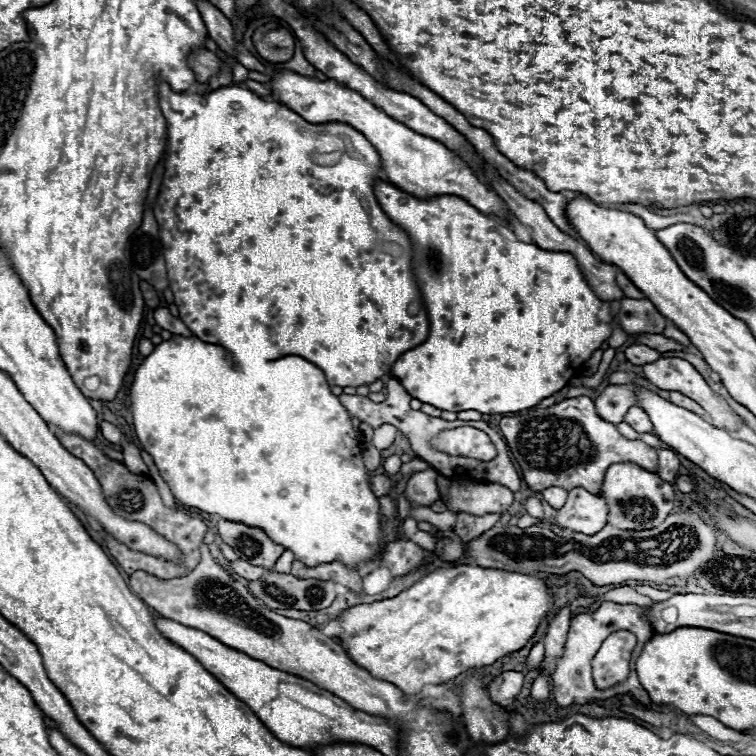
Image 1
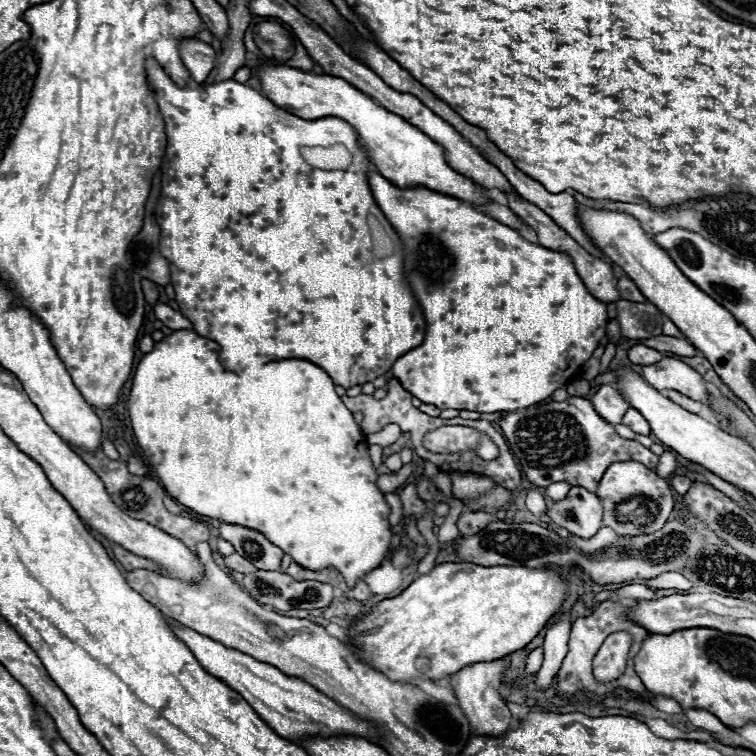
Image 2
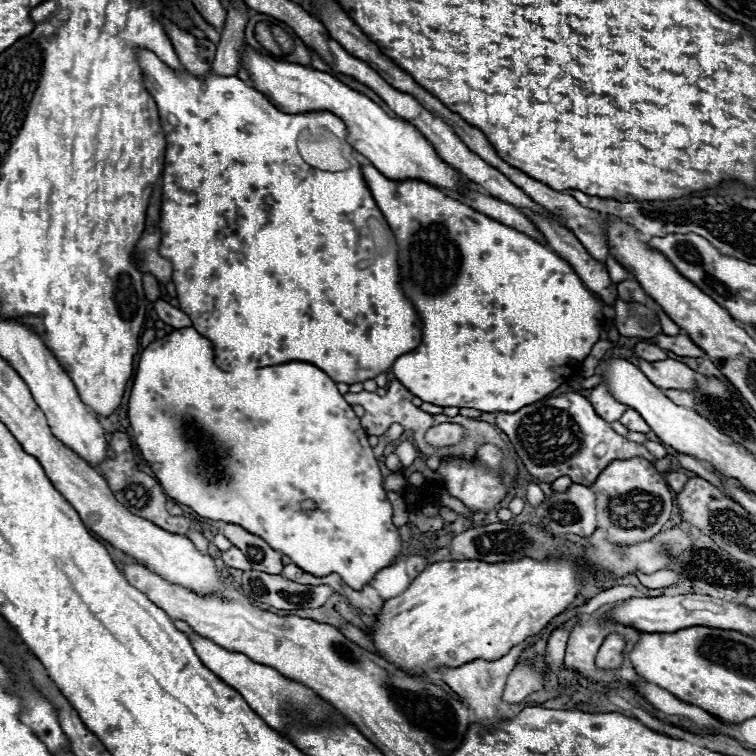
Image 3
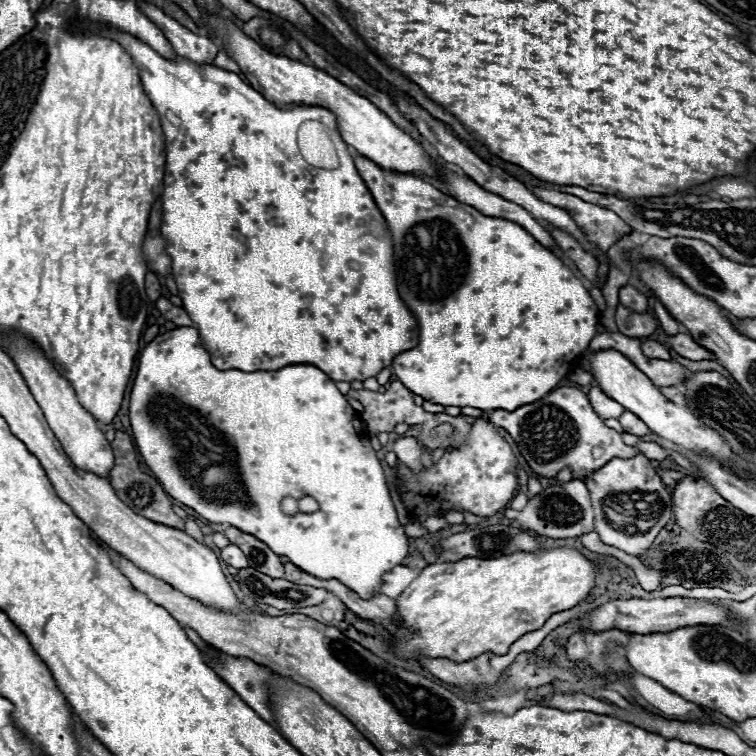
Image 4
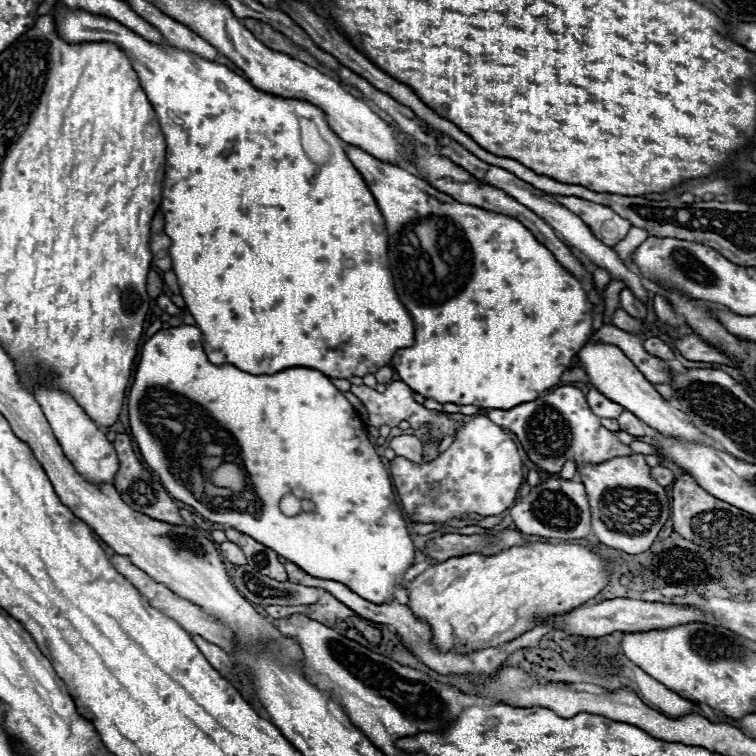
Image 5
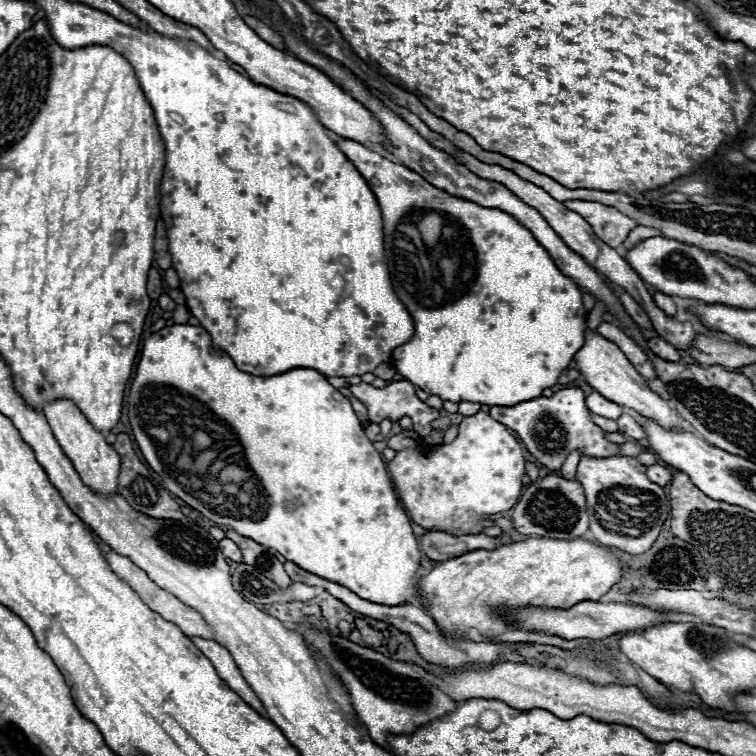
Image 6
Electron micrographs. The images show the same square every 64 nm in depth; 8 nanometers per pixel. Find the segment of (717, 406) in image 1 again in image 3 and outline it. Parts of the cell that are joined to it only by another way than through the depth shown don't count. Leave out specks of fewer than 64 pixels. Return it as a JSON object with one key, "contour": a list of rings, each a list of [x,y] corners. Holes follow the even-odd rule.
{"contour":[[[638,358],[638,368],[656,384],[658,388],[676,388],[676,390],[692,390],[696,388],[696,372],[688,368],[682,362],[676,360],[658,360],[658,362],[646,362]]]}

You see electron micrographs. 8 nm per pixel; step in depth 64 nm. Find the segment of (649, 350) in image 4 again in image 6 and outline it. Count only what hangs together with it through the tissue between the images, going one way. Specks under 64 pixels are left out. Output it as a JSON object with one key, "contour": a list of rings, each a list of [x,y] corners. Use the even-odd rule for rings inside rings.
{"contour":[[[650,338],[648,346],[650,346],[650,350],[656,356],[660,356],[664,360],[670,360],[670,362],[680,362],[680,352],[672,344],[668,344],[666,340],[662,340],[662,338]]]}

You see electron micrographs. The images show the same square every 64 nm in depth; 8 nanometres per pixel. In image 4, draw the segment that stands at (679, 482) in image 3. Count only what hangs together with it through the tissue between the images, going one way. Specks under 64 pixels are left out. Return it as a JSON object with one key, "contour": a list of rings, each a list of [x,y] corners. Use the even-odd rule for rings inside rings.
{"contour":[[[658,468],[656,474],[660,476],[660,480],[662,480],[666,486],[676,486],[676,482],[682,478],[680,472],[674,472],[674,470],[662,470],[662,468]]]}

